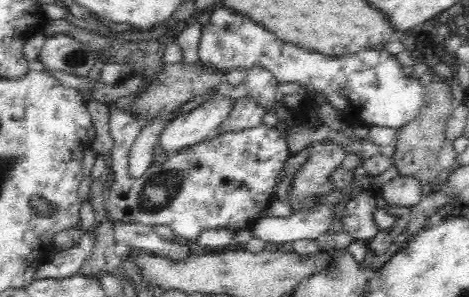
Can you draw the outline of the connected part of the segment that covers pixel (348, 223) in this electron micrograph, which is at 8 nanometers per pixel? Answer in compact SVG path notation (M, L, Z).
M369 193L355 194L338 215L343 232L348 233L355 240L369 241L378 231L373 221L373 212L376 208L376 197Z

